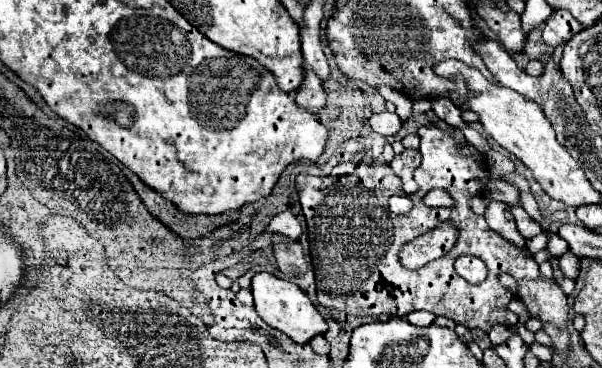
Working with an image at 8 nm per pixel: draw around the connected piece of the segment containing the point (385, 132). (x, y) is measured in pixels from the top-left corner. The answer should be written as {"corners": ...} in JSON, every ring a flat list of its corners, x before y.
{"corners":[[382,112,382,114,374,114,368,124,372,126,374,132,382,134,382,136,396,136,402,128,402,122,398,118,398,114,392,112]]}

